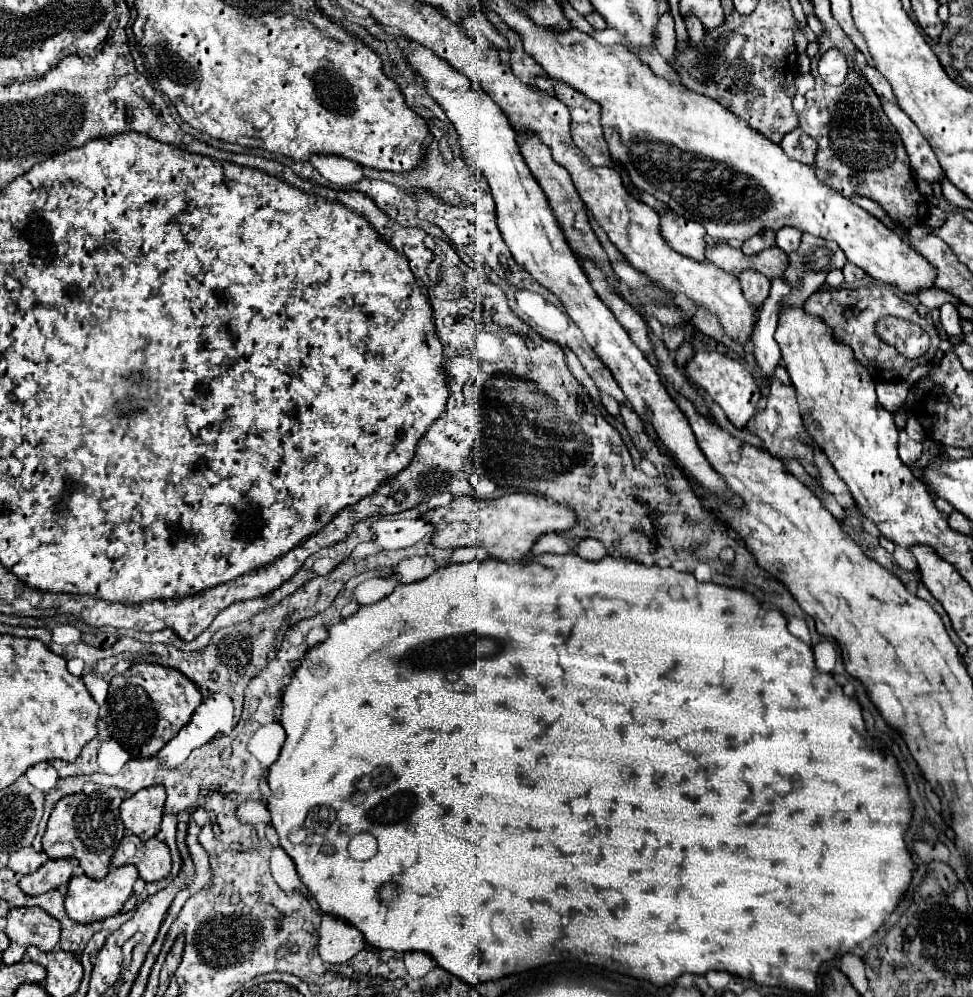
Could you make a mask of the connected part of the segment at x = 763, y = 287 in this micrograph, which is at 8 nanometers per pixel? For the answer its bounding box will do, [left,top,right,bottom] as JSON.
[739,270,771,306]

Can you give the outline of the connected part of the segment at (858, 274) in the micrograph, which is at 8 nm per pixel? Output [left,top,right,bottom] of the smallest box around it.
[843,262,865,284]

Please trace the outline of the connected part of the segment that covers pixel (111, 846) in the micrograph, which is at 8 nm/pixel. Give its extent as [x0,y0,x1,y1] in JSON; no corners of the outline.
[43,792,123,880]

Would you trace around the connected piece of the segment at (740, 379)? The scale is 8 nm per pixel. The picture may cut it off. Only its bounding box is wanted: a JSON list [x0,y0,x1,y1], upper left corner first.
[685,352,761,428]

